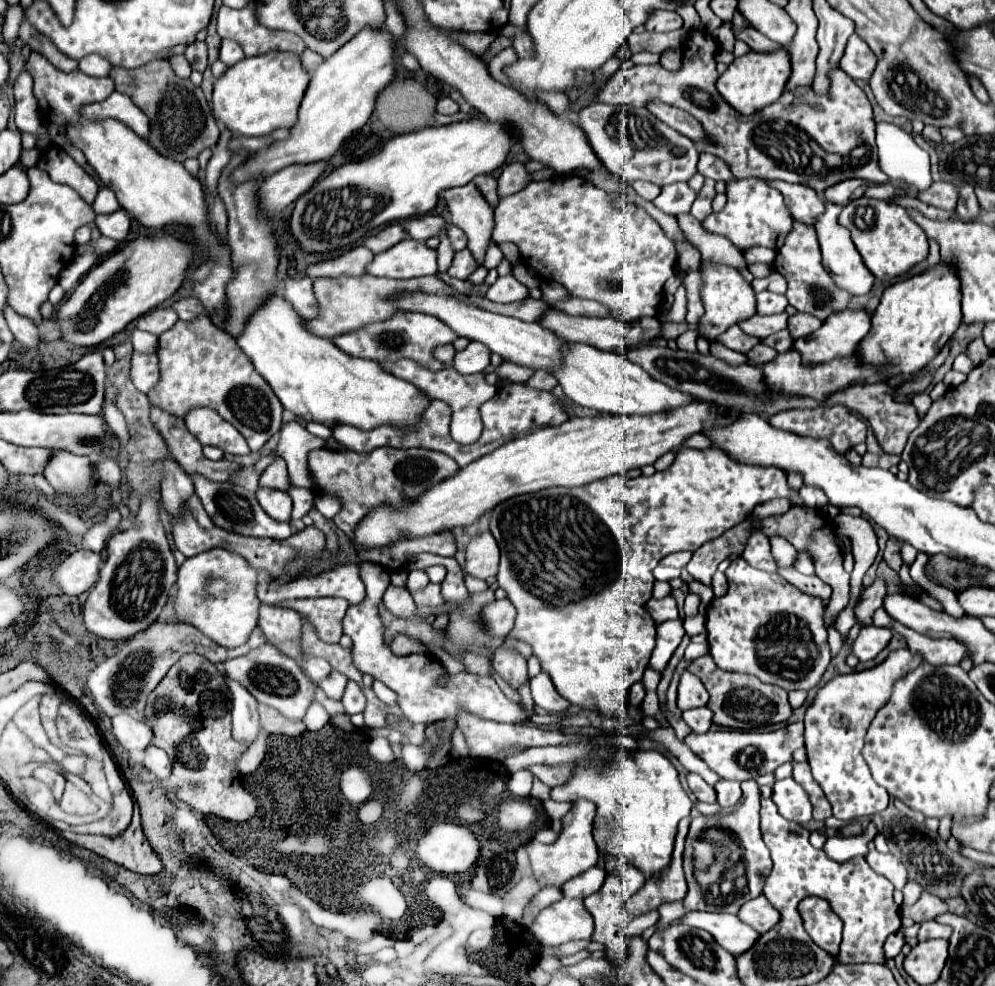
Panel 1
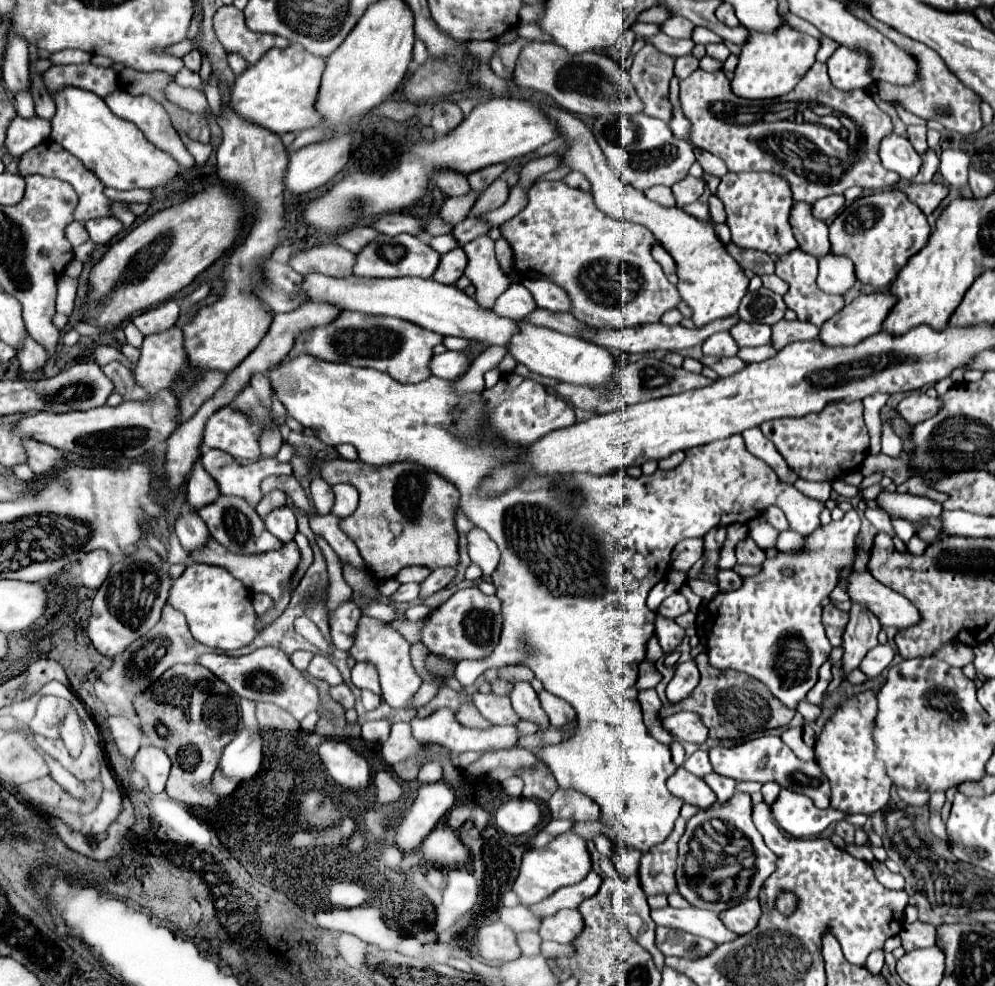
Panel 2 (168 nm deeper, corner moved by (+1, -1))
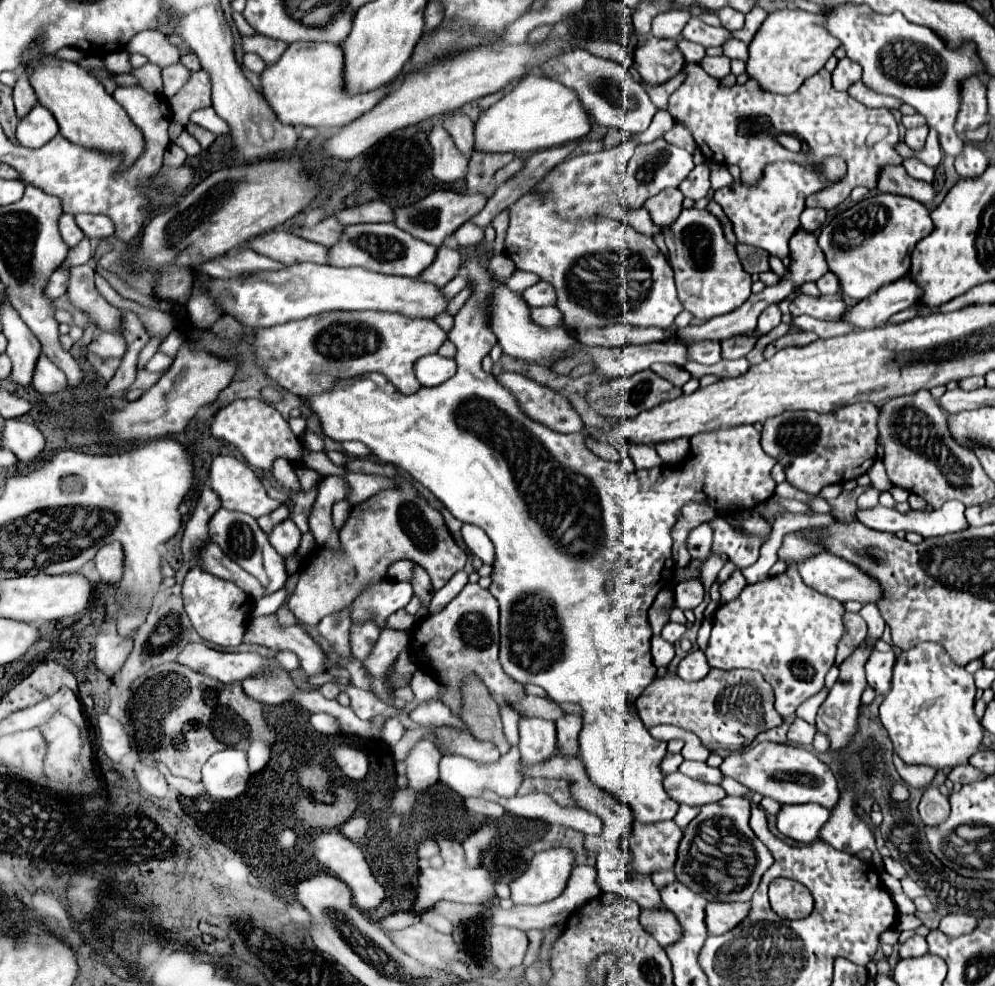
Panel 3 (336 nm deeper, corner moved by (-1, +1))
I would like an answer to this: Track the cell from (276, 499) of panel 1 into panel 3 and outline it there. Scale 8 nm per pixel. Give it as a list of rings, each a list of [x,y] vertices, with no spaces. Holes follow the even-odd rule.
[[[286,519],[286,521],[278,523],[270,531],[270,543],[274,545],[274,549],[282,557],[288,557],[290,553],[294,553],[294,549],[298,549],[300,537],[302,537],[302,533],[300,533],[300,529],[296,527],[296,523],[292,519]]]

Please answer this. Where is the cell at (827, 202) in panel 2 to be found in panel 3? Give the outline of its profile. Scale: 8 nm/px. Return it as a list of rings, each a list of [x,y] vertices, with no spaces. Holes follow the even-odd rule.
[[[806,207],[806,209],[802,211],[802,215],[800,215],[800,225],[802,225],[804,229],[816,231],[816,229],[820,229],[820,227],[824,225],[826,213],[828,213],[828,211],[822,209],[822,207]]]

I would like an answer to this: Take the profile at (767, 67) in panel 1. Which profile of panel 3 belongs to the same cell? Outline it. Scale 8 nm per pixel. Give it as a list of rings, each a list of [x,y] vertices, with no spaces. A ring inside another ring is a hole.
[[[782,9],[774,11],[766,17],[752,43],[748,45],[748,61],[746,73],[750,79],[758,81],[762,91],[788,95],[800,89],[800,85],[814,75],[824,63],[830,59],[834,49],[840,45],[836,37],[832,37],[824,27],[814,23],[822,21],[820,15],[802,11],[802,9]]]

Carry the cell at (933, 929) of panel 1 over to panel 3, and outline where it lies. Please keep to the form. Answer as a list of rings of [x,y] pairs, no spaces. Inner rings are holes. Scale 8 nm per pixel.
[[[912,935],[902,947],[900,947],[900,957],[906,959],[906,957],[920,957],[928,953],[928,943],[926,943],[926,937],[922,935]]]

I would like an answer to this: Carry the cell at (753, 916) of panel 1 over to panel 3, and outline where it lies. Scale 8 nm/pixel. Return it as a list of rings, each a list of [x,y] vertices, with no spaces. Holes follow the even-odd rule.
[[[712,901],[706,905],[706,925],[712,935],[722,935],[750,913],[750,903],[720,903]]]

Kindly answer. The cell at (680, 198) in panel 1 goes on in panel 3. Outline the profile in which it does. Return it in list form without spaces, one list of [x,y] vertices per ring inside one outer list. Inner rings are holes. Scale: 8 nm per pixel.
[[[702,163],[702,165],[696,165],[696,167],[690,171],[690,175],[680,183],[678,189],[684,193],[684,197],[690,197],[690,199],[698,201],[698,199],[706,197],[708,189],[710,189],[708,175],[710,175],[710,171],[708,171],[708,167],[706,167],[704,163]]]

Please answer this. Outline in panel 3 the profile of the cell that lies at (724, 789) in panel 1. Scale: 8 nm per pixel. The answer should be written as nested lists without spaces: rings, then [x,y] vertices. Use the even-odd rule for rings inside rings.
[[[682,761],[682,765],[678,767],[684,775],[692,777],[692,779],[698,779],[698,781],[704,781],[704,783],[716,783],[720,785],[724,775],[718,767],[710,767],[706,763],[700,763],[700,761]]]

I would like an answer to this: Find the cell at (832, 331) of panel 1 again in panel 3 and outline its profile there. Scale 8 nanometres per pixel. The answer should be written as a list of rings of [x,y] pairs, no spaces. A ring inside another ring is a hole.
[[[902,277],[856,303],[846,317],[842,317],[842,321],[858,329],[876,329],[886,325],[892,315],[916,305],[918,299],[920,289],[914,285],[914,281]]]

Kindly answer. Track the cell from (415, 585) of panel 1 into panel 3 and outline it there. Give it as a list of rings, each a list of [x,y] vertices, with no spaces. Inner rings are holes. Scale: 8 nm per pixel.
[[[386,579],[378,585],[366,587],[352,603],[352,621],[376,619],[378,625],[384,625],[386,617],[398,609],[404,609],[412,595],[412,585],[402,581],[392,583]]]

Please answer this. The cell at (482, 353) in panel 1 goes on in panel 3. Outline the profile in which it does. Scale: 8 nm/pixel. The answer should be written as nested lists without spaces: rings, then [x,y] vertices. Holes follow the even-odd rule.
[[[434,353],[434,355],[420,357],[414,365],[414,371],[416,371],[416,377],[418,377],[420,385],[436,387],[456,373],[456,361]]]

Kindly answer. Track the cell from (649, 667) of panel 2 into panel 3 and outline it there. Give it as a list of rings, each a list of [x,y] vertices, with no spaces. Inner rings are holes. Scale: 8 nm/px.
[[[652,637],[652,661],[656,667],[668,667],[674,657],[674,645],[662,637]]]

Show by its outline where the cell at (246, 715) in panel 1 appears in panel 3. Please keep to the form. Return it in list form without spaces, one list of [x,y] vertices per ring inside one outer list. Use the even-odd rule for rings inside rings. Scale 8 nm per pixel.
[[[226,747],[224,751],[214,753],[202,767],[202,783],[206,793],[216,801],[236,799],[246,791],[248,781],[248,753],[236,747]]]

